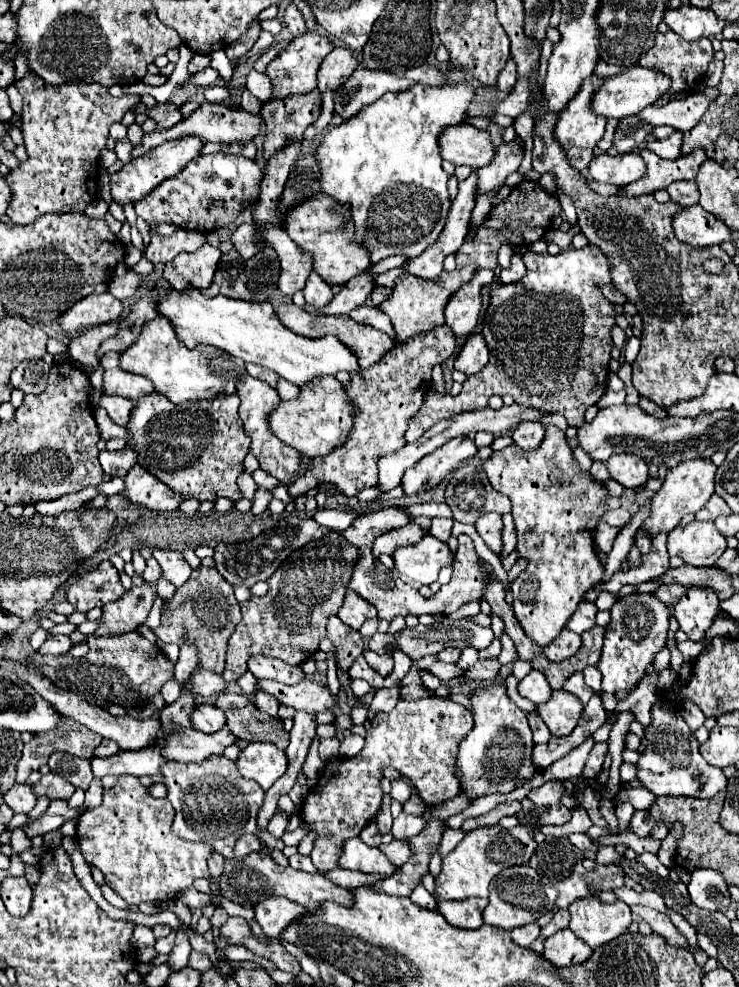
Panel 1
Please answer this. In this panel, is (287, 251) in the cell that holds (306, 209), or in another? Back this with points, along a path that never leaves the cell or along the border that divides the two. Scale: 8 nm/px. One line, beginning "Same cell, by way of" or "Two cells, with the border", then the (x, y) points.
Two cells, with the border (280, 225), (284, 227), (288, 237), (304, 253), (309, 255), (312, 273)

